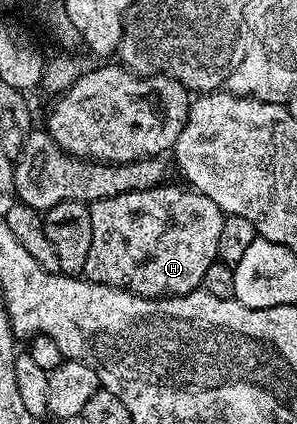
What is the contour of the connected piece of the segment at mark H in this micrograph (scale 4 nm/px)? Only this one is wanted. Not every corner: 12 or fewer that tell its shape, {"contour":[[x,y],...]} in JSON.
{"contour":[[187,185],[90,206],[83,277],[183,296],[226,217]]}

